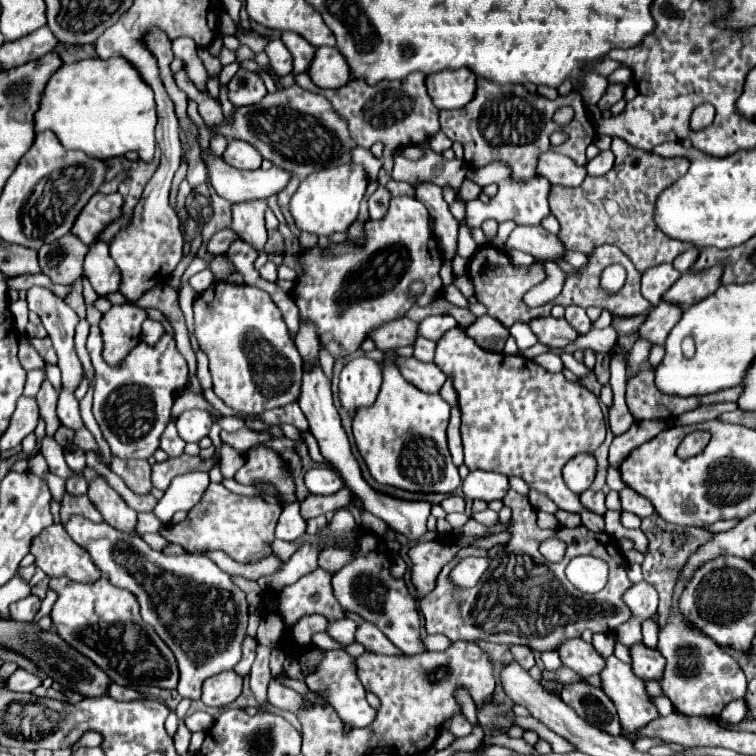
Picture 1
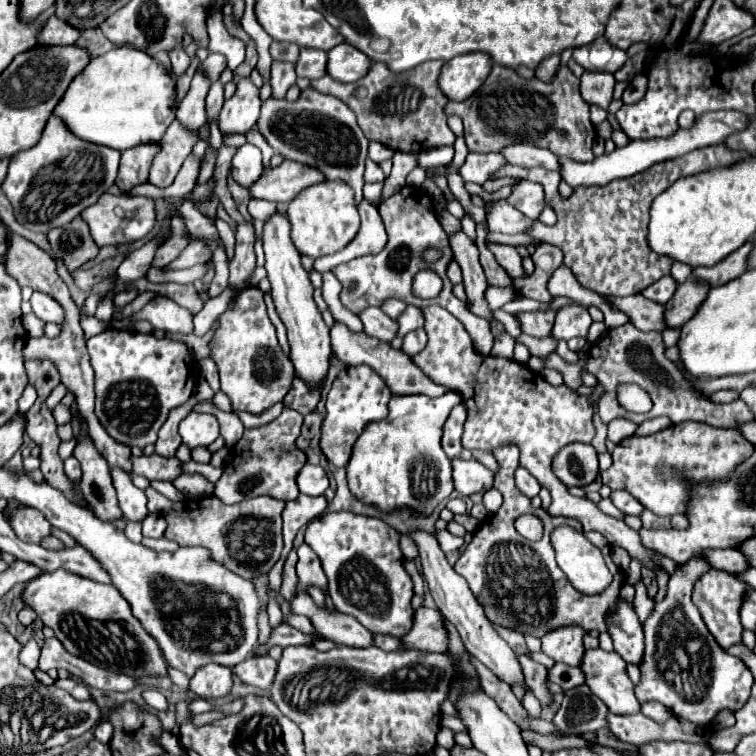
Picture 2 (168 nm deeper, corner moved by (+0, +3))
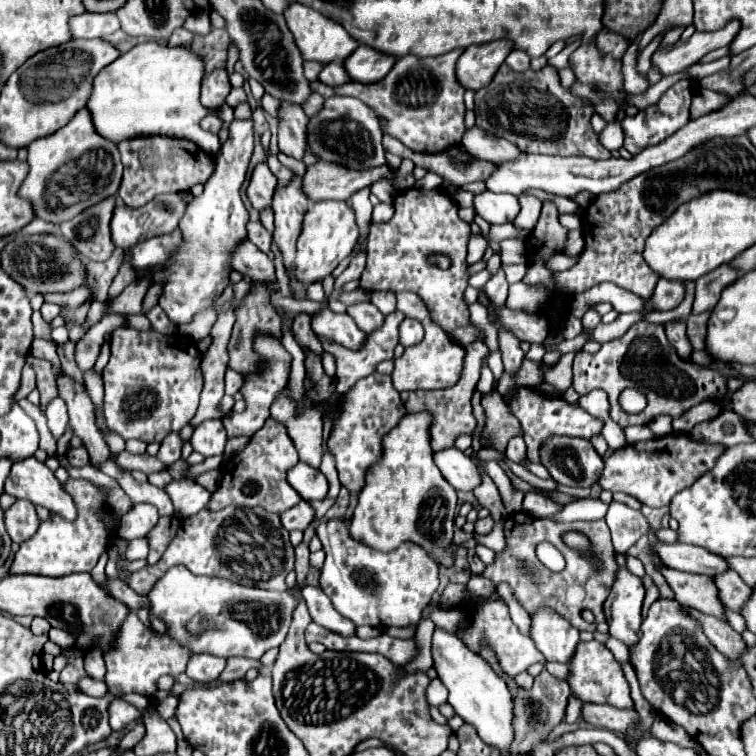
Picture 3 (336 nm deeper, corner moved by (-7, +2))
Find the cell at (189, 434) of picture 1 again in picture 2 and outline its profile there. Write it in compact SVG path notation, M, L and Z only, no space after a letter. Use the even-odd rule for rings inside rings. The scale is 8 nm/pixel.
M191 412L185 420L181 420L179 434L189 448L209 446L219 436L219 424L213 414Z

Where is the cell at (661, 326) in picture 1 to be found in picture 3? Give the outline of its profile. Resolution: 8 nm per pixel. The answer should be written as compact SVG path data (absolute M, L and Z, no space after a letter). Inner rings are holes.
M722 265L716 271L700 277L696 281L696 299L694 299L694 309L692 313L704 313L716 307L720 293L724 287L728 287L730 283L734 283L740 277L738 269L730 267L730 265Z

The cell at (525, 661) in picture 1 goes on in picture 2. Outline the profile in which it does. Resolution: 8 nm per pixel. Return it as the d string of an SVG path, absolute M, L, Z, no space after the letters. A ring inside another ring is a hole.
M521 654L519 662L521 662L523 672L525 672L525 682L531 688L531 692L535 694L535 698L539 698L541 704L549 704L551 702L551 694L549 694L549 690L545 686L547 668L543 668L543 664L531 660L527 654Z

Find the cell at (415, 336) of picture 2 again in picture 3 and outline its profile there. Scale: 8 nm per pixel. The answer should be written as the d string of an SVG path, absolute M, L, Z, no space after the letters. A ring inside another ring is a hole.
M404 319L398 327L398 333L400 333L400 343L404 347L410 347L410 345L416 345L422 341L424 337L424 329L420 325L420 321L416 319Z

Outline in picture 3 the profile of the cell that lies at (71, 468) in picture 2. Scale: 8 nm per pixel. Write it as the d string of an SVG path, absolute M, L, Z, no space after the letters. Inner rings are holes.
M72 447L72 449L68 449L66 457L68 457L70 465L74 465L74 467L82 467L82 465L88 465L88 463L90 463L88 451L86 451L84 447L78 447L78 449L74 449L74 447Z

